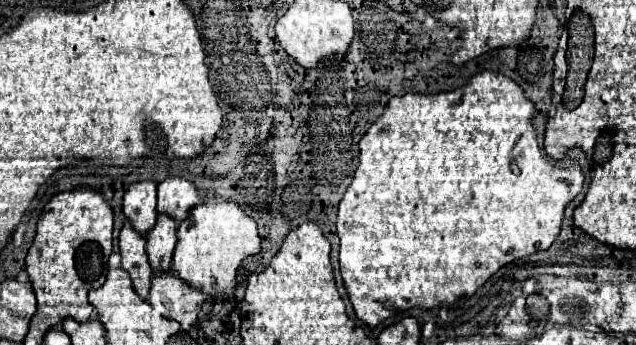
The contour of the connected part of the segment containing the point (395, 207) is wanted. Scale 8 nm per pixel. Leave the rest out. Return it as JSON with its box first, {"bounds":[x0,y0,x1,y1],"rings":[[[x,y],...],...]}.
{"bounds":[337,71,583,327],"rings":[[[491,71],[477,73],[467,85],[457,87],[455,91],[437,93],[437,95],[407,93],[403,97],[393,97],[389,101],[385,113],[379,117],[379,121],[371,125],[371,129],[359,143],[361,149],[359,167],[355,171],[353,183],[349,185],[343,201],[339,203],[339,215],[337,215],[337,235],[341,239],[341,253],[339,253],[341,277],[347,295],[355,307],[355,313],[361,321],[365,321],[369,327],[377,327],[387,317],[413,307],[421,307],[421,309],[437,309],[443,305],[451,307],[457,299],[475,295],[475,291],[483,287],[507,263],[551,247],[551,243],[559,235],[563,211],[567,203],[575,199],[577,193],[583,189],[583,175],[577,163],[573,163],[571,167],[557,167],[543,159],[531,123],[531,115],[533,115],[533,105],[529,99],[525,99],[519,85],[511,83],[511,79],[507,79],[505,75],[495,75]]]}

